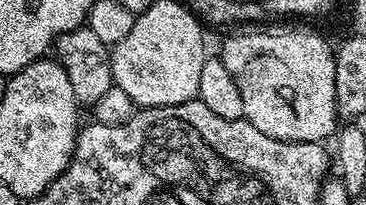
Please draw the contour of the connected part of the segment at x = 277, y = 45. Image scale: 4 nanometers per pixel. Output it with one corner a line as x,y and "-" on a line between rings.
281,22
262,24
248,30
237,30
225,40
219,49
222,62
231,70
243,97
245,119
254,124
263,134
271,134
276,140
295,142
325,142
338,131
337,95
335,94
334,45
329,45
317,32
304,32
301,28
284,28

